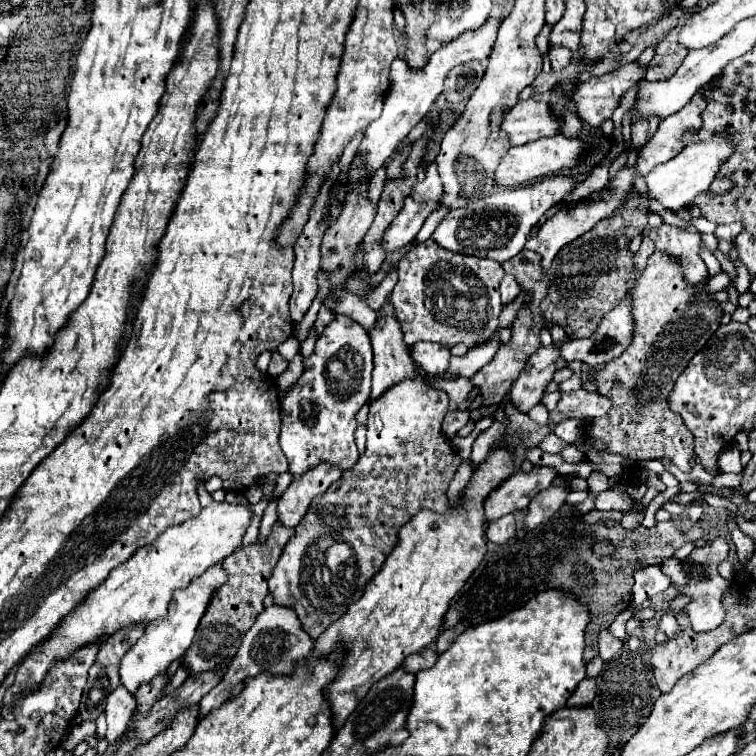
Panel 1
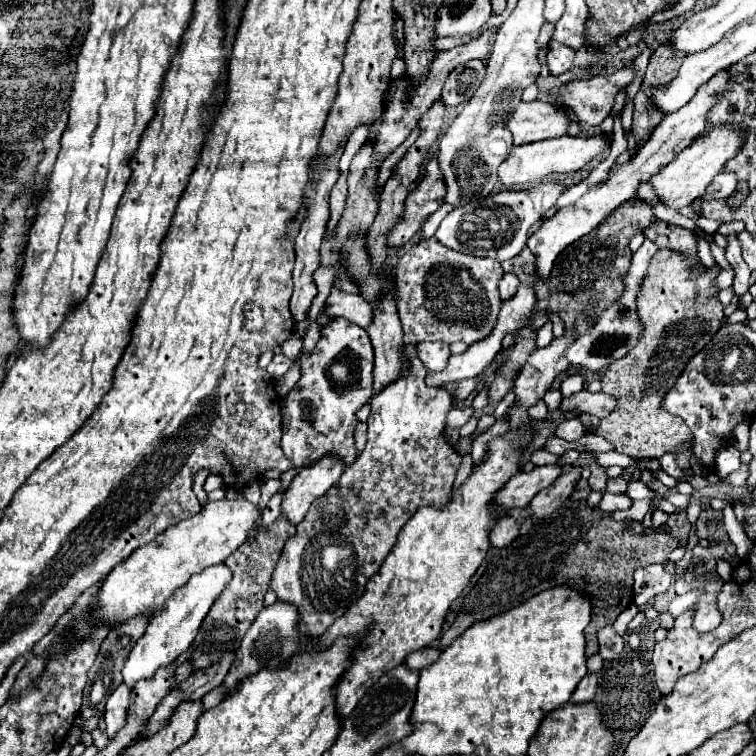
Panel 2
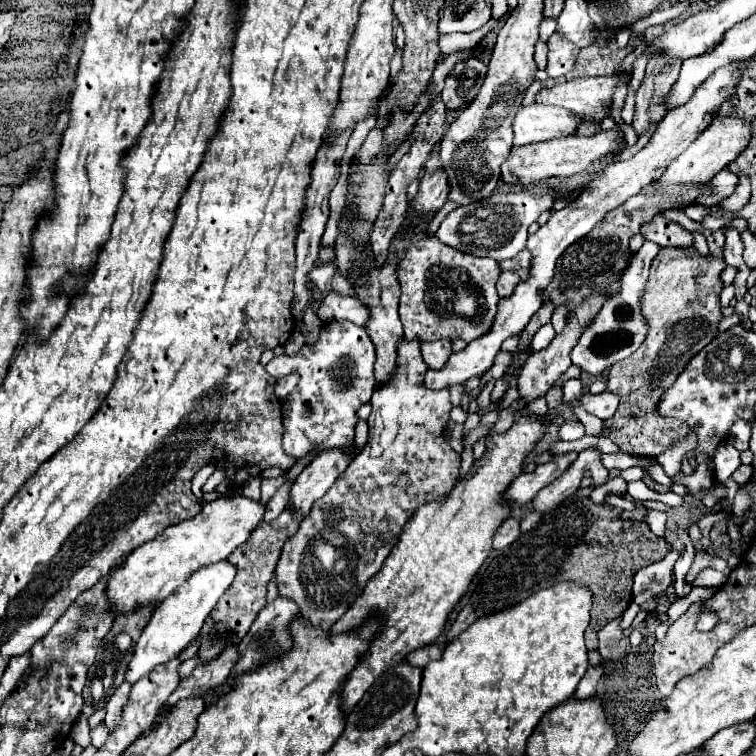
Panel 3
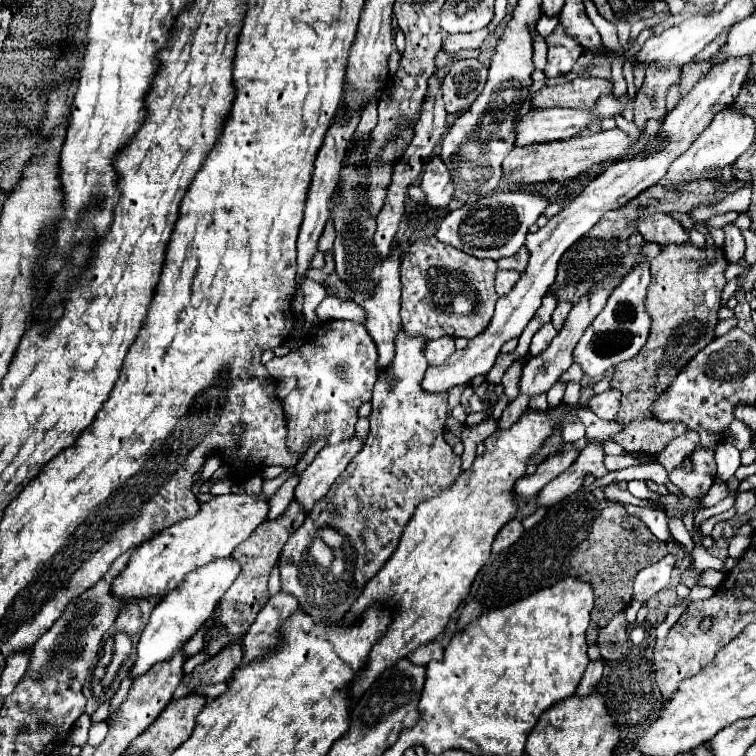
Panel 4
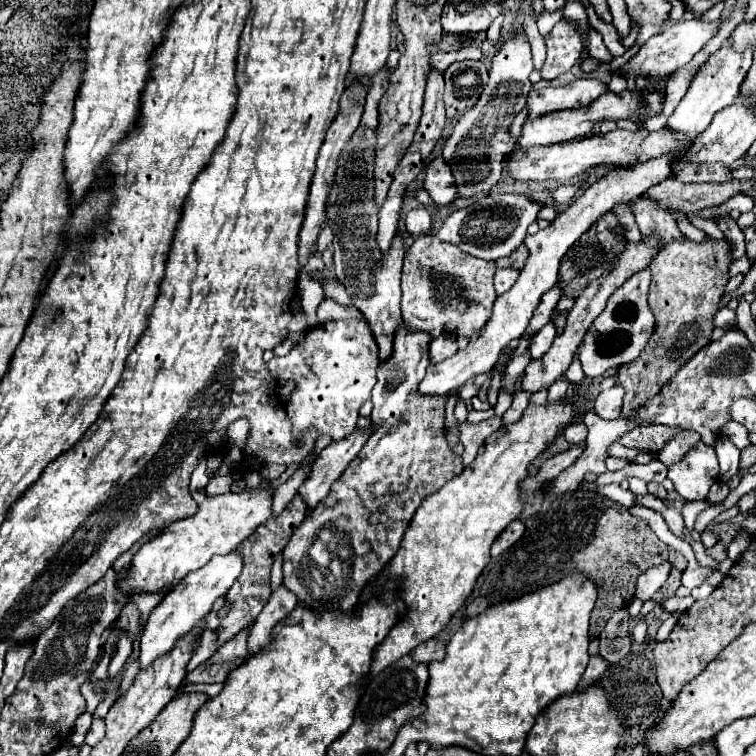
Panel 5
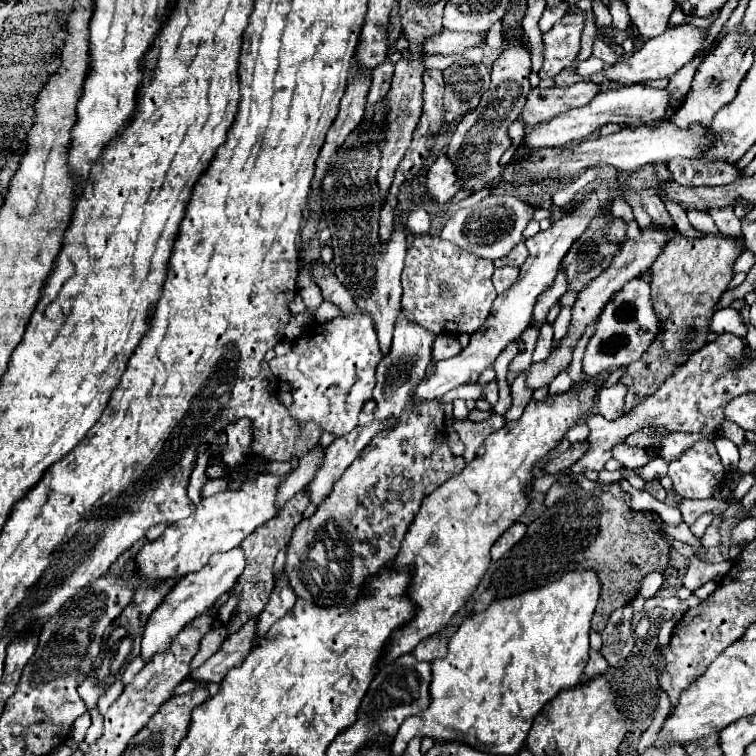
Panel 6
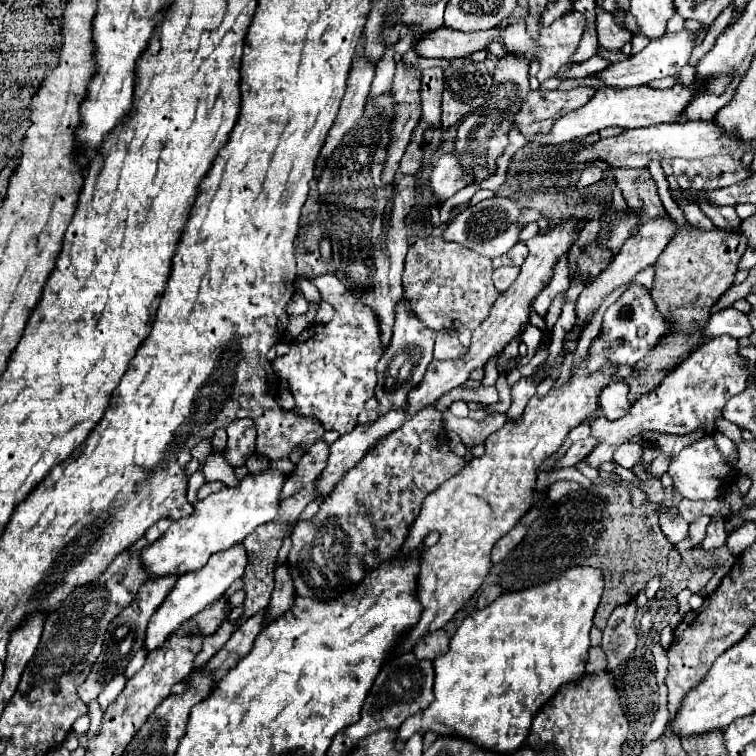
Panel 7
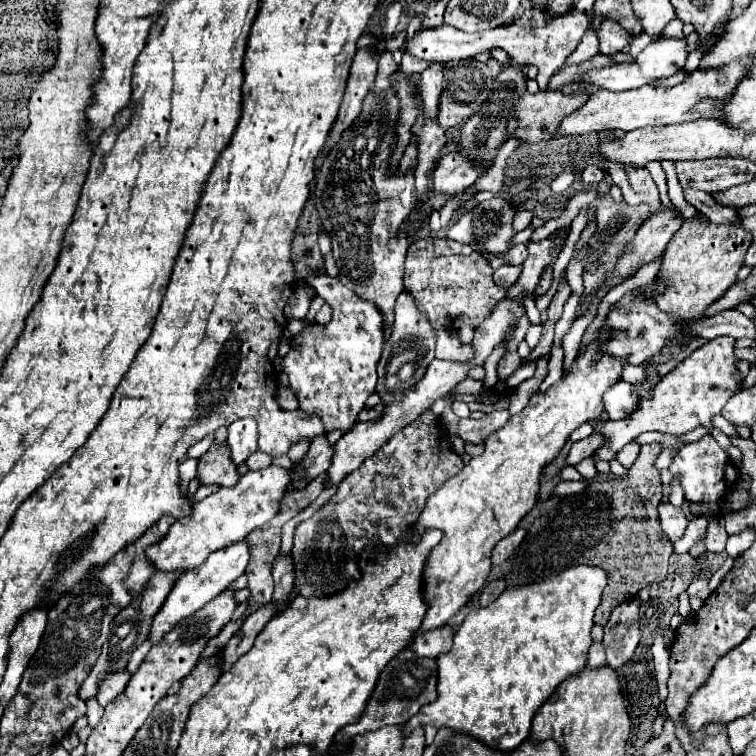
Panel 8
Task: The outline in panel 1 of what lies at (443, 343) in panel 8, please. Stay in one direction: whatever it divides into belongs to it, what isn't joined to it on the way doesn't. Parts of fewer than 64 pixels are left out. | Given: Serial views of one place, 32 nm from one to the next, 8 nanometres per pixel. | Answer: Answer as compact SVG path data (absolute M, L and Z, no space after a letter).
M418 342L412 346L412 360L420 364L428 376L436 376L448 368L450 348L436 342Z

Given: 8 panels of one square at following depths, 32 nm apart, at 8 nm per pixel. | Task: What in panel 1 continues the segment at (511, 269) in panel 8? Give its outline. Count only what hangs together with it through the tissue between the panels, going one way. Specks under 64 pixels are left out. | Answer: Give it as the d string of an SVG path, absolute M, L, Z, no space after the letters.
M506 274L500 282L500 296L502 296L502 302L512 302L512 298L516 298L516 294L520 294L520 284L514 276Z

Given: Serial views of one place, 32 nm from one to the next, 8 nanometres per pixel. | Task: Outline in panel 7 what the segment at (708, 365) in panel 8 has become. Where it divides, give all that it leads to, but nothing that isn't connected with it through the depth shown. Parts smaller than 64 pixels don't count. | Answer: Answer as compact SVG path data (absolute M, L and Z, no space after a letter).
M718 336L708 340L698 350L694 350L682 364L678 364L670 374L666 374L666 378L660 382L660 386L656 386L656 390L652 390L648 396L644 394L624 418L592 418L592 436L598 438L598 446L596 450L592 450L592 454L588 454L586 462L594 468L598 468L602 462L610 462L616 448L646 430L656 430L662 434L686 434L704 428L706 434L712 434L716 430L714 420L722 416L722 408L728 398L748 388L750 372L742 370L742 364L746 364L746 360L738 354L738 340L734 340L732 336Z

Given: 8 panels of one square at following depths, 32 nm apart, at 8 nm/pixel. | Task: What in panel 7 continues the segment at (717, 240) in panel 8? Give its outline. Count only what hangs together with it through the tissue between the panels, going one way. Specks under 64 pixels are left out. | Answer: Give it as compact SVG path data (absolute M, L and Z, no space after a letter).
M686 224L672 236L664 254L660 254L658 262L654 264L656 276L654 276L654 286L652 286L652 298L656 302L656 308L660 312L664 312L664 316L668 316L668 322L672 322L672 334L668 334L668 338L664 338L664 342L660 346L656 346L656 350L652 354L648 354L648 358L644 358L642 362L636 364L636 368L642 374L638 378L626 380L632 390L632 402L636 402L642 394L652 392L656 388L656 384L660 384L660 378L664 378L664 374L668 374L668 370L672 370L672 366L678 366L692 350L696 350L696 346L700 346L704 336L700 334L700 330L696 330L696 326L700 326L700 322L708 320L710 308L732 286L734 276L738 272L738 262L740 262L742 254L746 252L746 248L748 248L748 236L742 230L726 230L726 228L716 228L716 226L712 230L704 230L704 228Z

